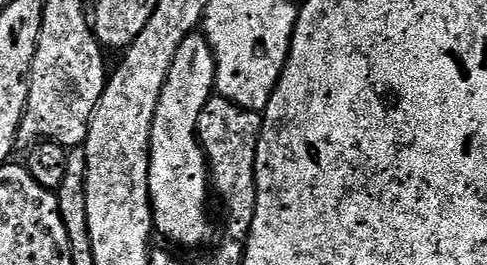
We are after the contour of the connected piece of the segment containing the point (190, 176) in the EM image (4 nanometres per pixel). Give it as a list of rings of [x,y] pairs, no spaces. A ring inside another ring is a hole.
[[[192,33],[181,41],[177,53],[173,57],[173,63],[167,73],[167,80],[161,89],[161,95],[157,101],[157,109],[151,125],[151,136],[149,137],[149,175],[147,185],[149,187],[149,197],[151,198],[151,222],[154,230],[159,231],[167,239],[172,239],[179,247],[199,247],[211,235],[211,219],[207,216],[207,191],[209,195],[209,168],[207,166],[207,157],[203,153],[203,147],[199,144],[199,118],[201,109],[205,109],[205,101],[213,97],[215,91],[215,54],[211,51],[211,46],[207,44],[207,37],[202,33]]]

